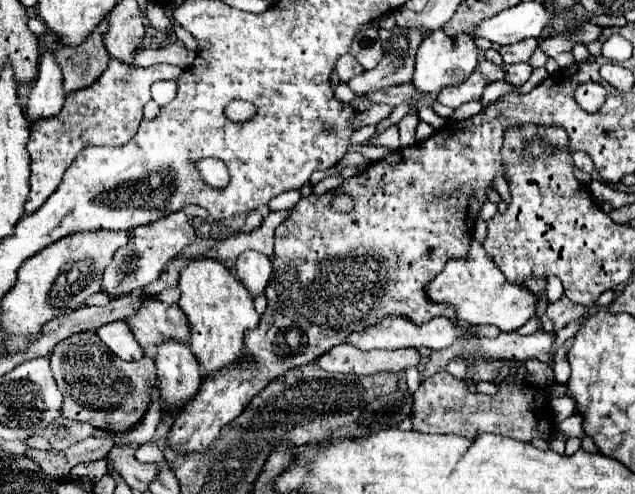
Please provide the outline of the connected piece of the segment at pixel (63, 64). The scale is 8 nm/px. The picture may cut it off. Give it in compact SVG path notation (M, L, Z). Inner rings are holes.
M108 20L88 36L88 40L80 46L60 46L56 50L56 60L64 74L64 90L72 92L78 88L86 88L98 80L98 76L108 66L108 52L102 42L102 36L108 32Z

